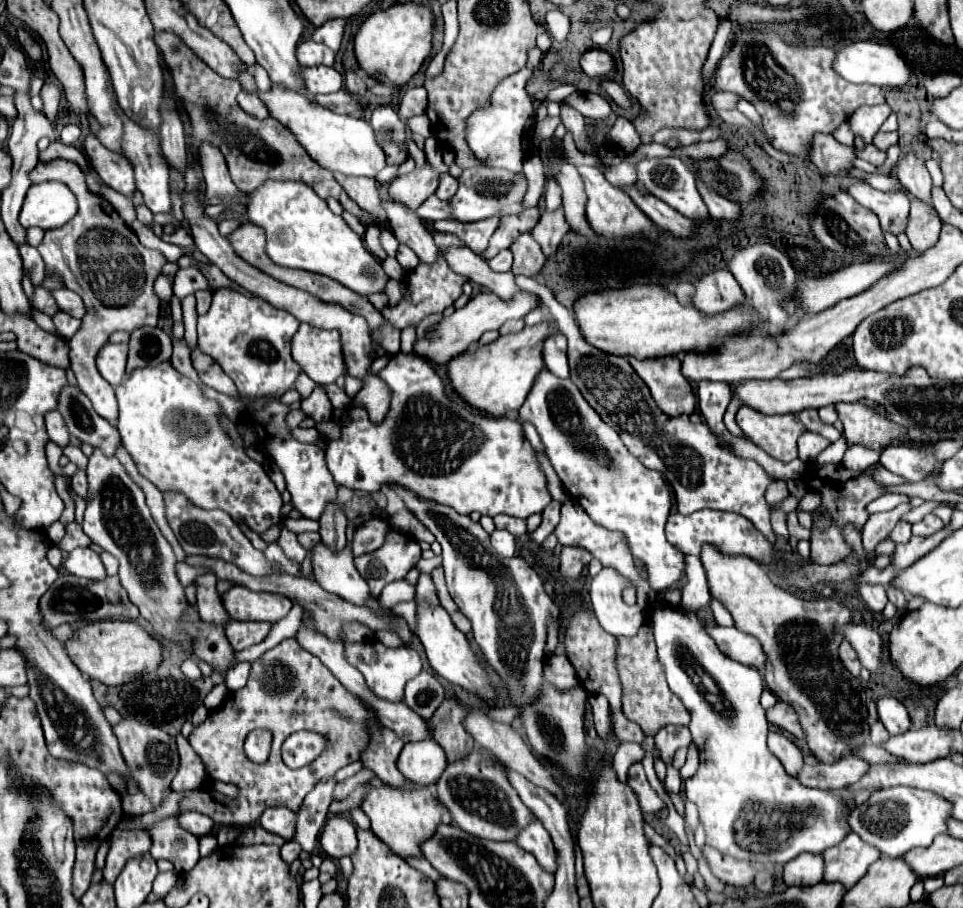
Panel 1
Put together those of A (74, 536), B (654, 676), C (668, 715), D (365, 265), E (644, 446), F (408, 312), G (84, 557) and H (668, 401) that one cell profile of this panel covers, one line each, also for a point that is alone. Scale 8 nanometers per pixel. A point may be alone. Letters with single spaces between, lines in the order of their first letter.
A
B C
D
E
F
G
H

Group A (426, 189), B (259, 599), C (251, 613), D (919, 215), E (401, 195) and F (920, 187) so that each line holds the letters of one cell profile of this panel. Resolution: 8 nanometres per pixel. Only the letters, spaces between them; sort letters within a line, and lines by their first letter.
A E
B C
D
F

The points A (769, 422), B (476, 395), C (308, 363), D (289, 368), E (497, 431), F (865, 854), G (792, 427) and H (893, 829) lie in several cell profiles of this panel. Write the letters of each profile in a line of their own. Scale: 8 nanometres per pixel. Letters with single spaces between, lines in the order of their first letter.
A G
B
C
D
E
F
H

